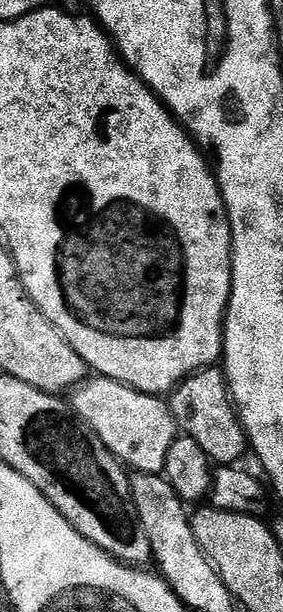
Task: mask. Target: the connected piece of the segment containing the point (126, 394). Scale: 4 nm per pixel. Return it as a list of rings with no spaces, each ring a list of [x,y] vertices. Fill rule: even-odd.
[[[94,377],[75,387],[68,402],[74,414],[92,432],[93,438],[107,447],[123,467],[139,475],[163,474],[168,449],[172,449],[172,441],[180,432],[169,406],[159,396],[137,391],[115,379]]]

